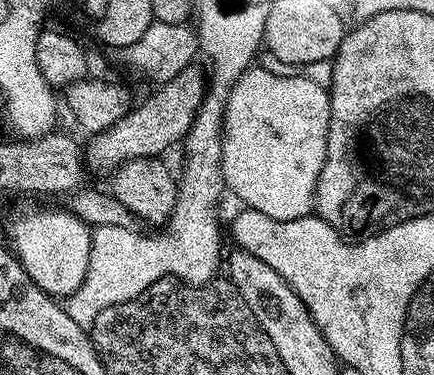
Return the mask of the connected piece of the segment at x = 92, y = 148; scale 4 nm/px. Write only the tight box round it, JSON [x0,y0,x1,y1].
[85,65,208,172]

